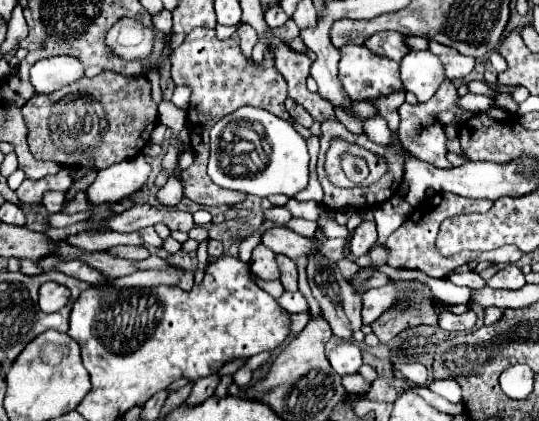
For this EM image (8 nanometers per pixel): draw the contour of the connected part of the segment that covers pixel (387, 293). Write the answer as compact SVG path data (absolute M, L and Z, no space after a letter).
M389 282L381 288L365 292L363 294L363 312L361 312L363 324L371 324L373 320L377 320L395 302L395 298L399 294L413 292L413 290L421 290L425 294L431 294L431 290L427 286L423 286L421 282Z

